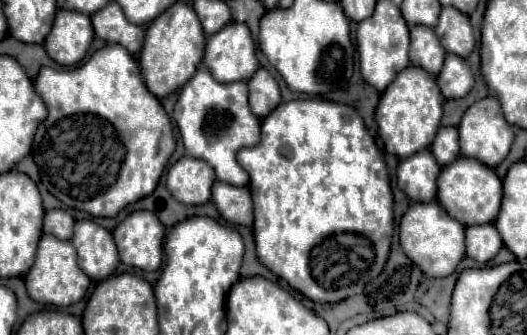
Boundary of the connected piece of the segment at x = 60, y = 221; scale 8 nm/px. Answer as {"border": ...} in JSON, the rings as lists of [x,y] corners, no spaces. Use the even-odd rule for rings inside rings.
{"border":[[[51,209],[51,211],[45,213],[43,233],[53,235],[57,239],[71,239],[73,225],[75,225],[75,219],[67,211],[63,211],[63,209]]]}

